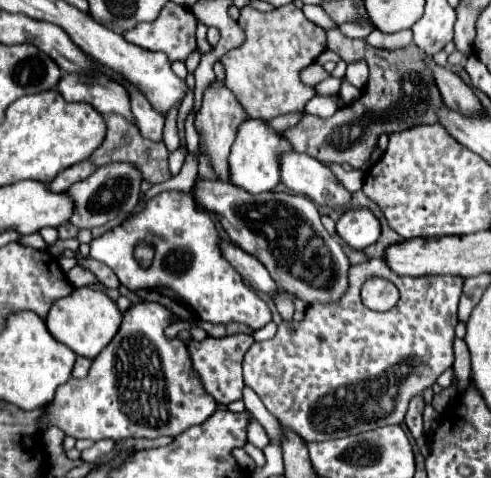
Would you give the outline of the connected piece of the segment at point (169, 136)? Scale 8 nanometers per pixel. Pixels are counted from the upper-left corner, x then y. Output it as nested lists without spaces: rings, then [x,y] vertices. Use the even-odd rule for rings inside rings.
[[[174,108],[174,112],[170,112],[170,116],[166,118],[166,124],[164,124],[164,144],[166,148],[172,152],[180,146],[180,138],[178,138],[178,128],[176,128],[176,118],[178,118],[178,110]]]

